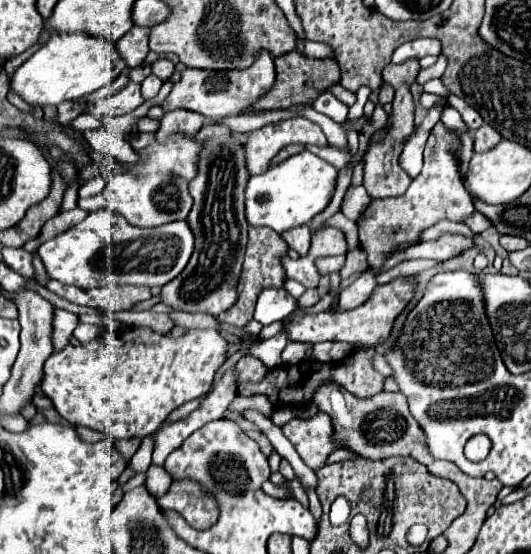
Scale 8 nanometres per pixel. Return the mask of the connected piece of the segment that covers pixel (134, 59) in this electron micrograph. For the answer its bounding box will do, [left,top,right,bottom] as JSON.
[116,26,150,68]

